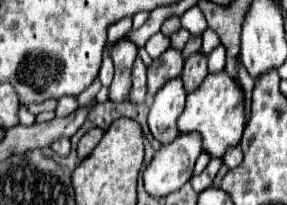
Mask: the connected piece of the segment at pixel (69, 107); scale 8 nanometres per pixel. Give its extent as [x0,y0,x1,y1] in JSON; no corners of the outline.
[55,97,79,117]

